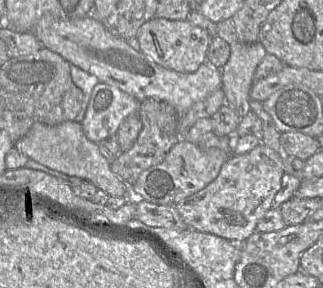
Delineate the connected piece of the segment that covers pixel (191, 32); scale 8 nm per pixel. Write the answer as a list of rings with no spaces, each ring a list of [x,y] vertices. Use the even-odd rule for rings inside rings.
[[[152,18],[137,32],[141,52],[156,64],[180,73],[192,73],[206,62],[211,37],[204,29],[188,20]]]

